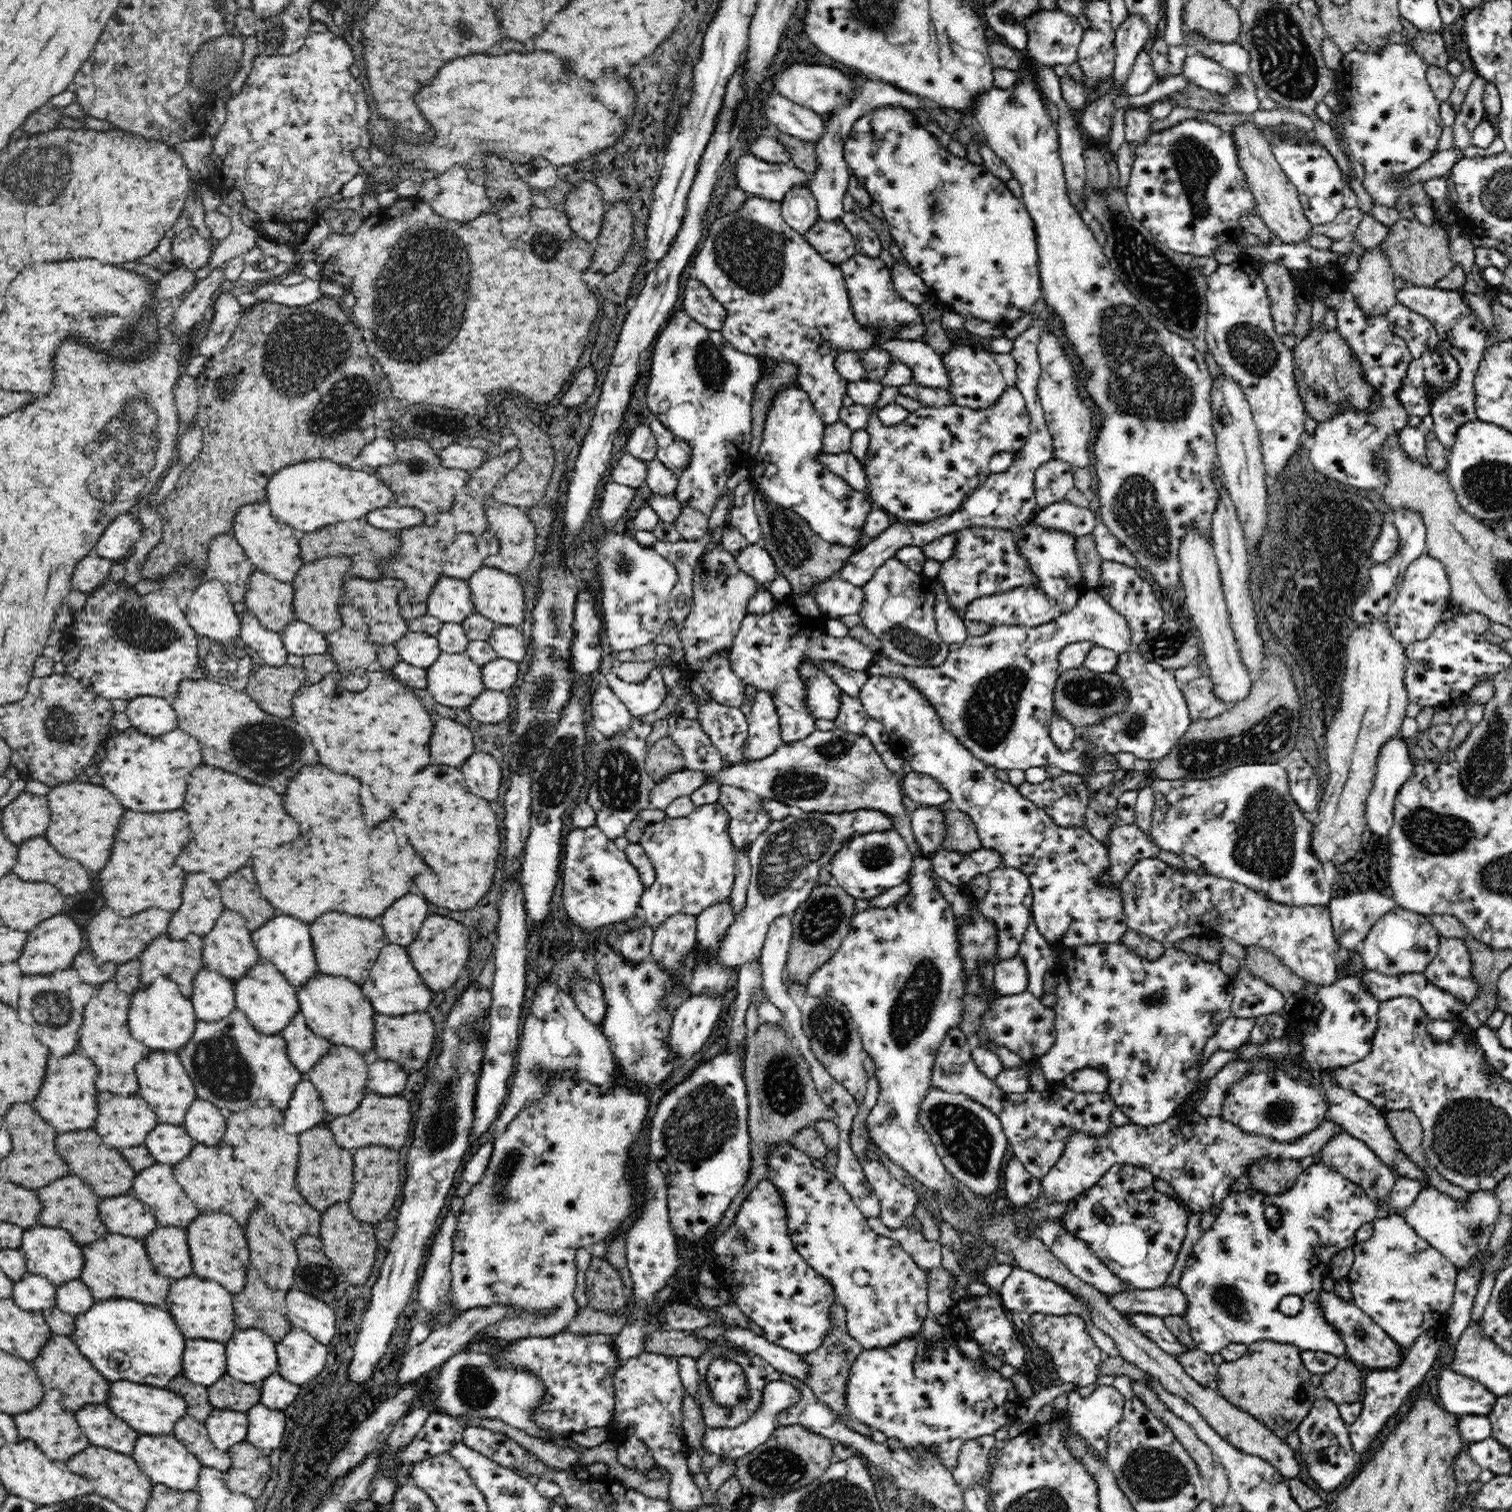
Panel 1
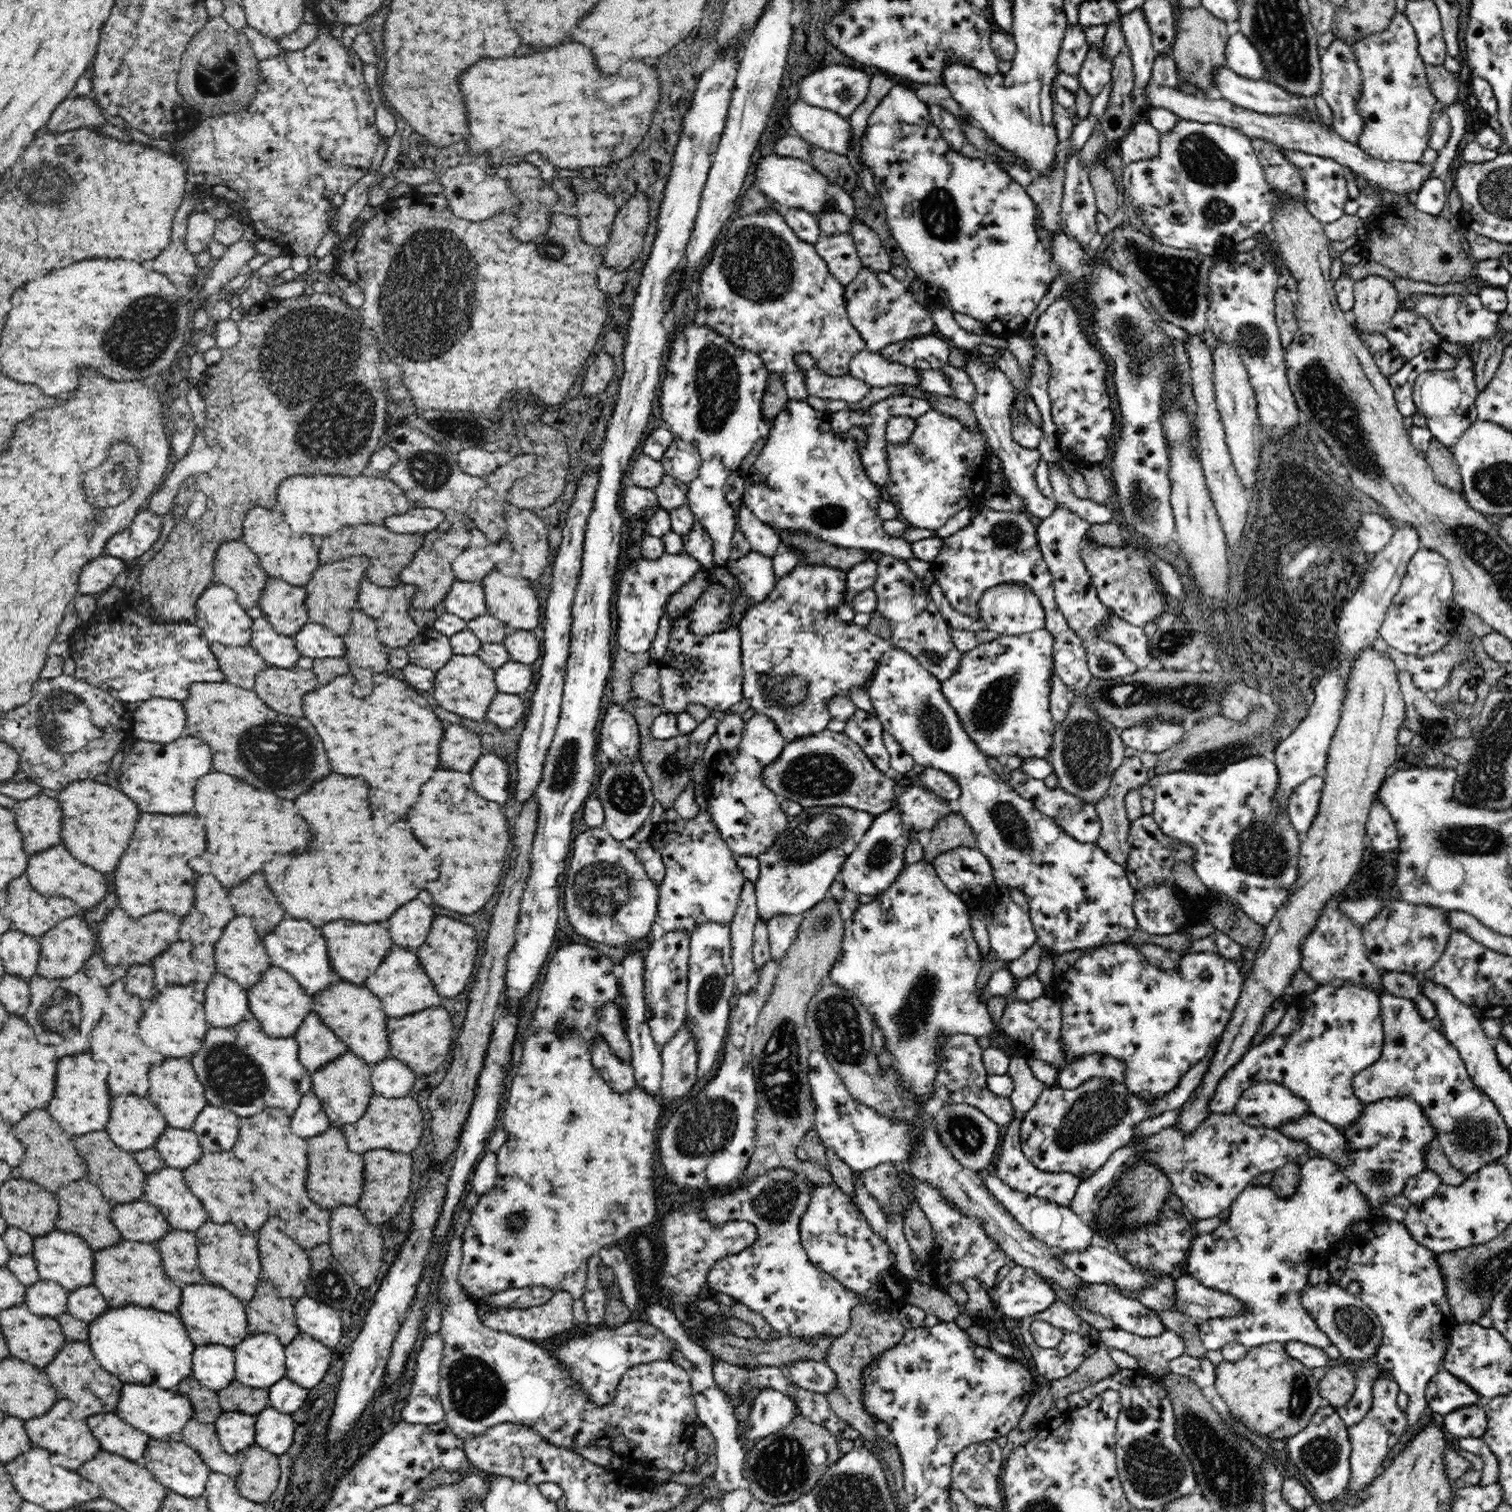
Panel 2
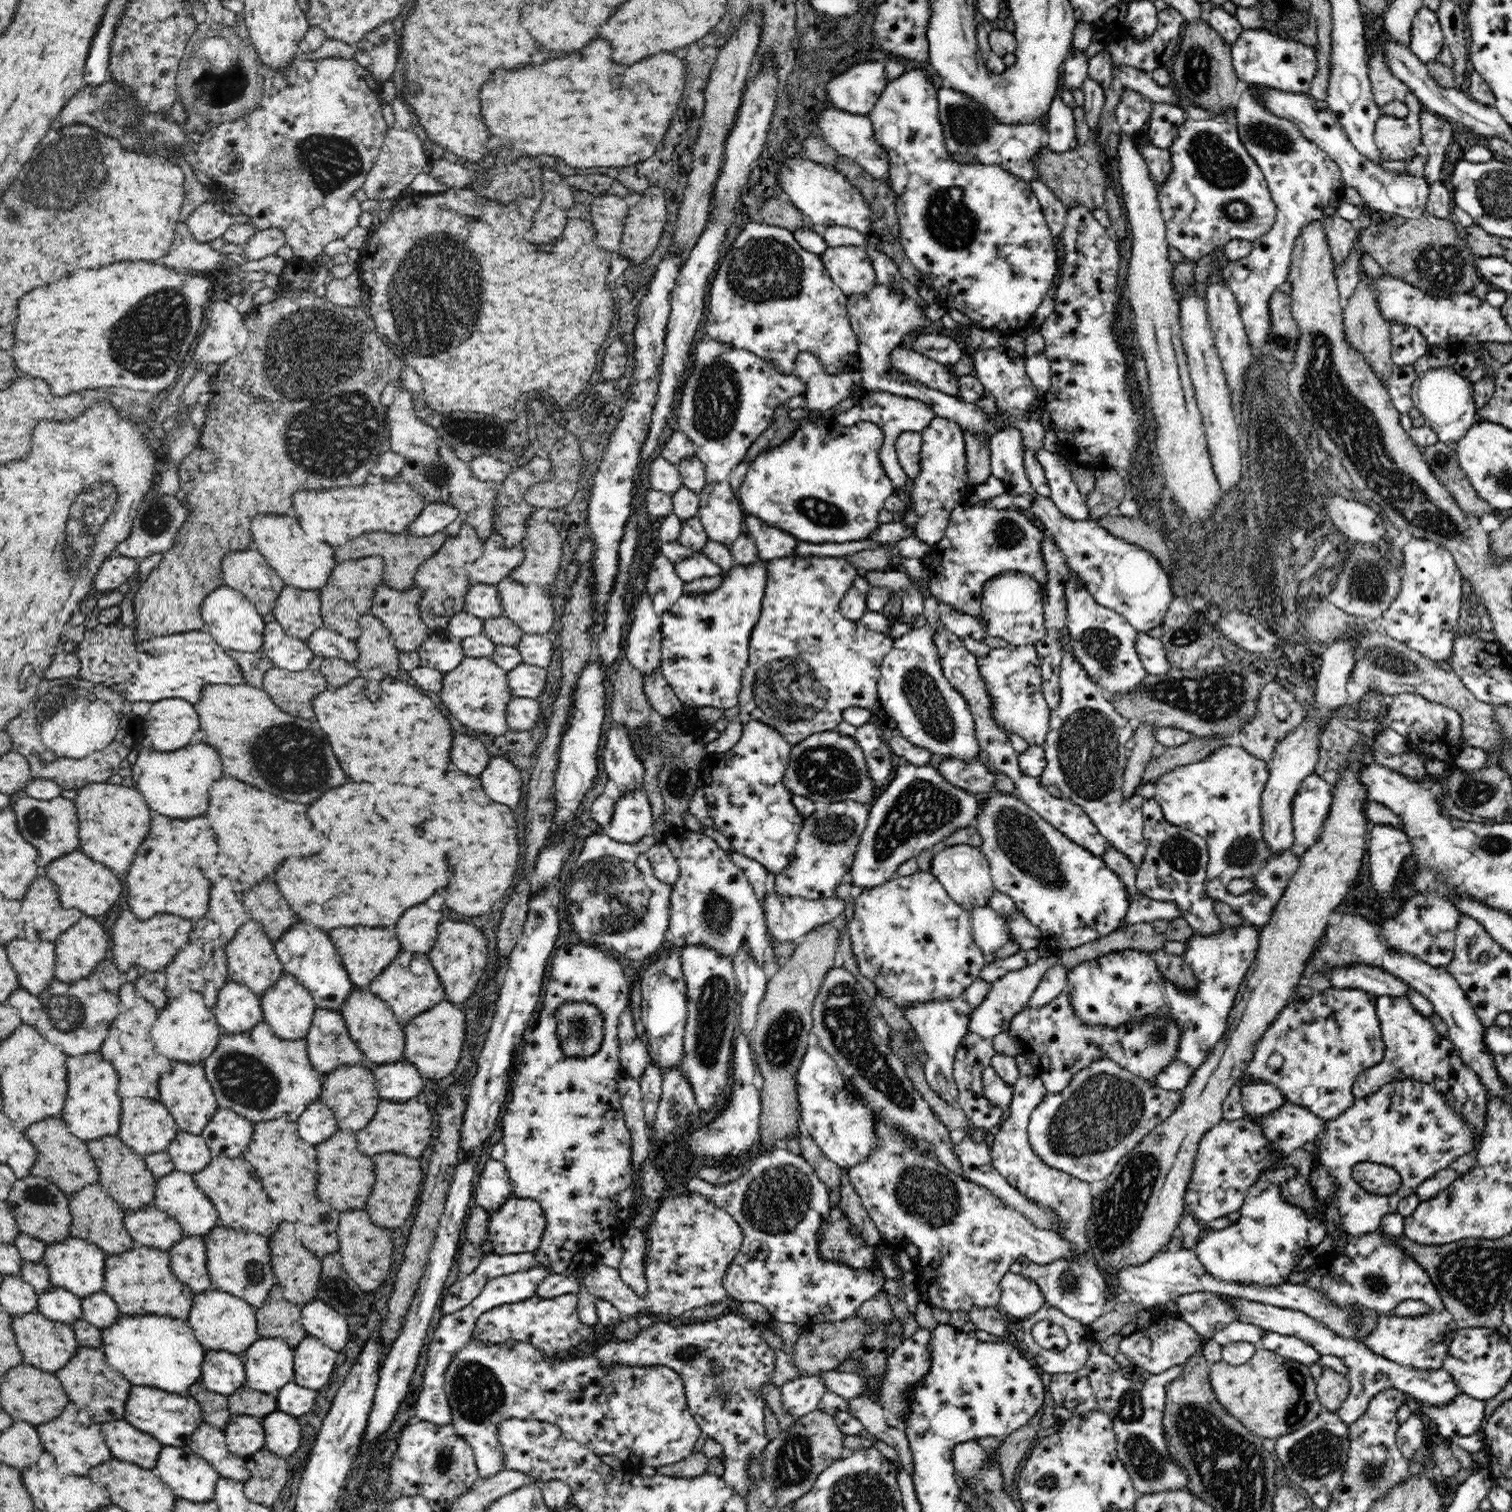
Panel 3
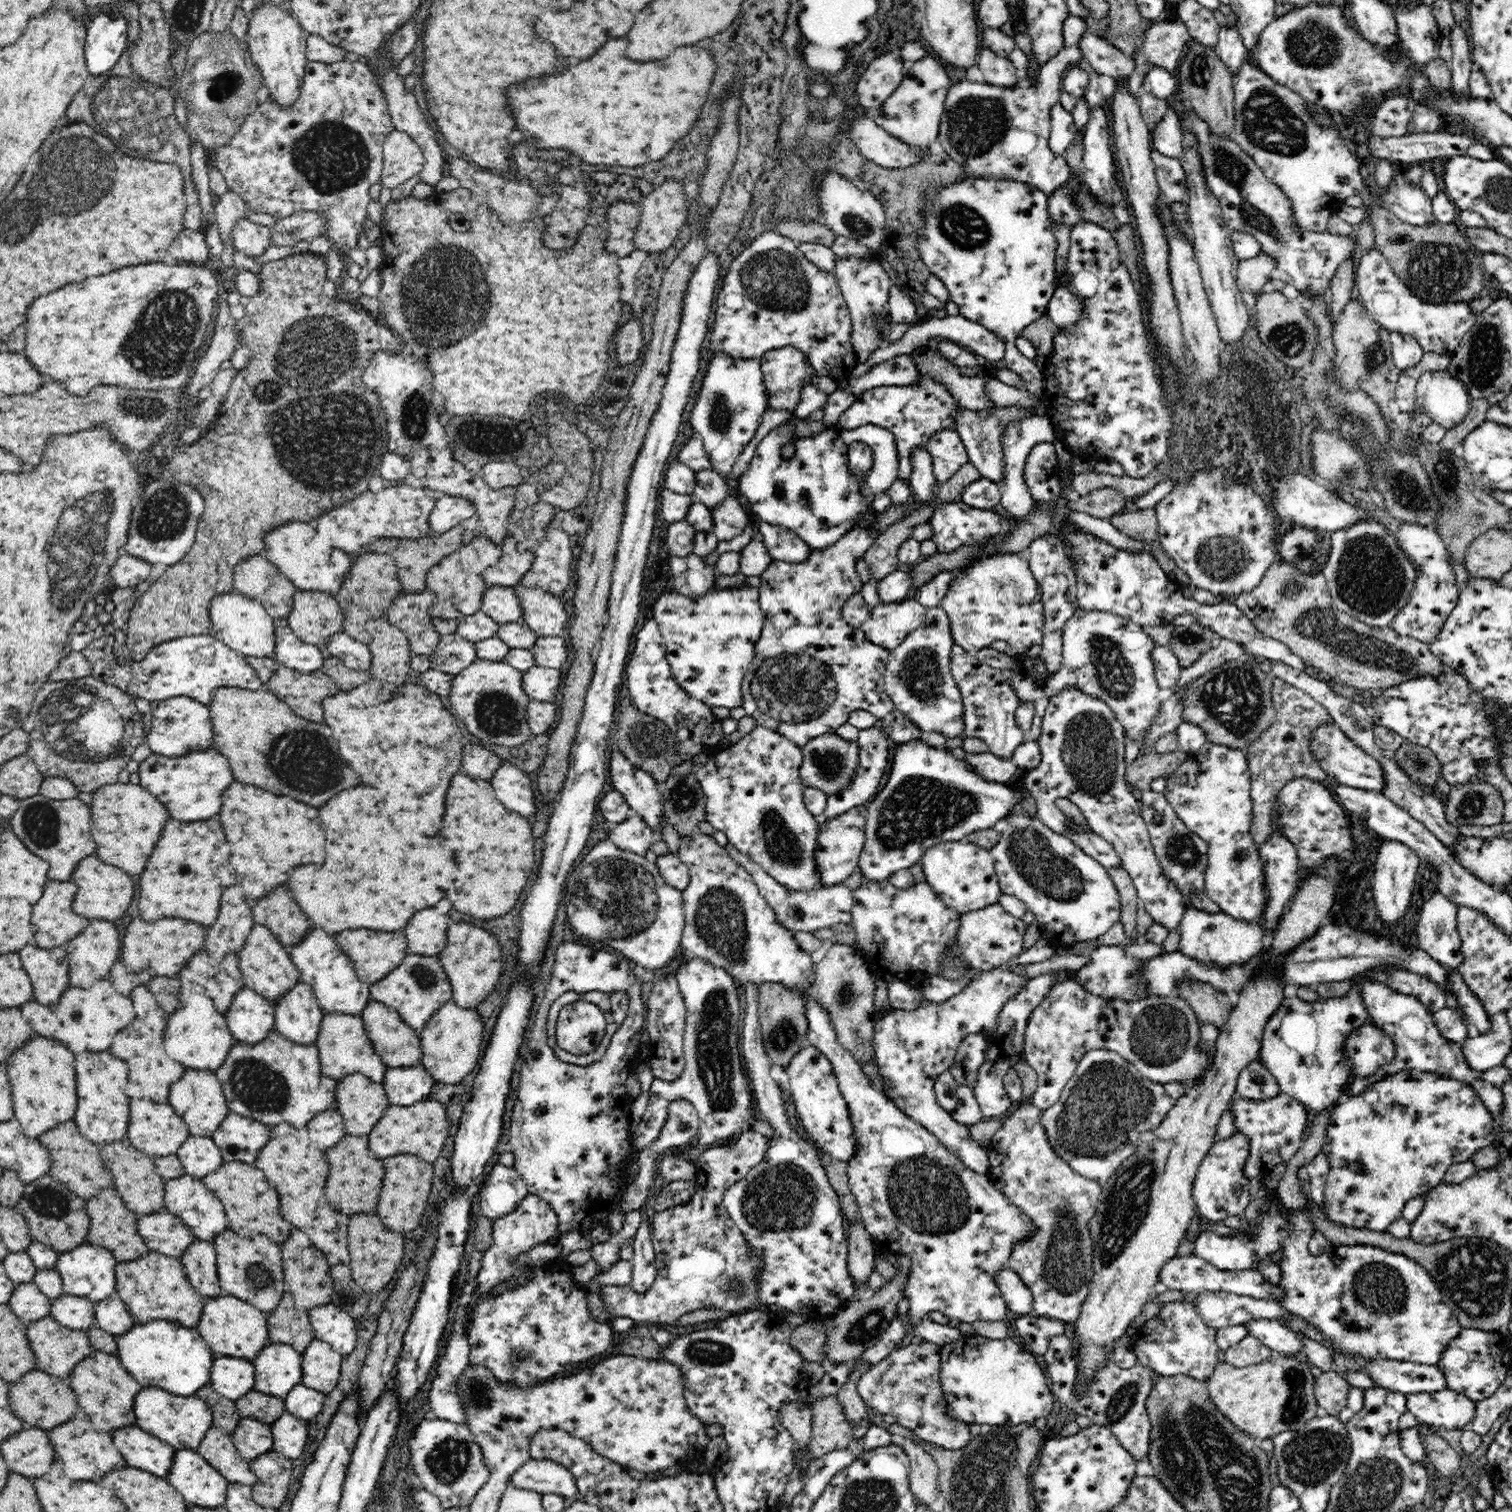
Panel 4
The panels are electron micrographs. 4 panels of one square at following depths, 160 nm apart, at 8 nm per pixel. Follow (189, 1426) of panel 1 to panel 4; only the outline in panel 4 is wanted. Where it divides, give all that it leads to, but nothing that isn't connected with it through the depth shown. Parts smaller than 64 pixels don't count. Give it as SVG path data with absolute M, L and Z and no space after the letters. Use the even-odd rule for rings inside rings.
M210 1427L197 1451L222 1474L230 1483L242 1485L256 1485L258 1476L248 1466L249 1461L244 1460L236 1449L231 1435L224 1434L218 1427Z

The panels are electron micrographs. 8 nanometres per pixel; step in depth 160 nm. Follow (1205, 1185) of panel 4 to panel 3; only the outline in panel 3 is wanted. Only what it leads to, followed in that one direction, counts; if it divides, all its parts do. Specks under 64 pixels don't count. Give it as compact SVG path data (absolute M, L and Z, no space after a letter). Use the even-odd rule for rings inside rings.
M1246 1117L1224 1119L1203 1135L1199 1143L1184 1200L1188 1210L1199 1223L1206 1225L1216 1218L1240 1210L1250 1187L1261 1178L1260 1172L1282 1162L1281 1154L1270 1147L1262 1128Z

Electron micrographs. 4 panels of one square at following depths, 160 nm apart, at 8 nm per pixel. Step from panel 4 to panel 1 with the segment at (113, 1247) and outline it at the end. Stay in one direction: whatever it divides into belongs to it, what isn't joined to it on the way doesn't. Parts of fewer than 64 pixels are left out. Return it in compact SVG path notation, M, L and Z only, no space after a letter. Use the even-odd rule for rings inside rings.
M70 1174L64 1178L55 1179L48 1186L38 1188L35 1192L38 1200L42 1201L42 1214L38 1216L40 1224L67 1230L74 1241L81 1245L104 1238L110 1233L106 1225L102 1224L102 1219L98 1214L100 1197L94 1194L90 1185L86 1184L86 1181L83 1181L78 1175Z

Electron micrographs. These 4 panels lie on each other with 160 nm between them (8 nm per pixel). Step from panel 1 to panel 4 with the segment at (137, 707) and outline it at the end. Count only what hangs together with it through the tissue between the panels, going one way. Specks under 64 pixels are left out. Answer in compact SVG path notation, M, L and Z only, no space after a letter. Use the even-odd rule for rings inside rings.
M180 695L153 703L151 712L153 719L146 743L153 753L166 755L168 758L178 758L179 755L212 748L214 731L210 722L210 709L206 705Z

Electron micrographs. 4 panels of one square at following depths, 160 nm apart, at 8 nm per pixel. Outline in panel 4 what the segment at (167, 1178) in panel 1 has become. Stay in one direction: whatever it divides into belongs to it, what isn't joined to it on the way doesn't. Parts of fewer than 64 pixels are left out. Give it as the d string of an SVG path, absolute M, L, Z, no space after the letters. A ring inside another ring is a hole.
M184 1174L180 1178L166 1180L164 1188L164 1210L180 1217L198 1241L213 1242L218 1234L228 1229L229 1222L226 1220L222 1201L208 1190L201 1179Z

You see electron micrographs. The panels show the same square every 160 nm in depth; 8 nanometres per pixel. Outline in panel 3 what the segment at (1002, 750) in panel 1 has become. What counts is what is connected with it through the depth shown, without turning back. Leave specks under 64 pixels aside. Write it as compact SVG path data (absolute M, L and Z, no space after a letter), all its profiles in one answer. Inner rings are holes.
M1138 631L1138 638L1134 638L1134 647L1147 674L1166 674L1166 671L1174 668L1168 661L1161 639ZM1008 644L1006 648L994 648L978 659L977 664L983 688L987 696L990 696L990 717L994 717L994 721L1006 733L1018 733L1029 745L1042 747L1049 733L1051 710L1041 687L1042 668L1035 645Z

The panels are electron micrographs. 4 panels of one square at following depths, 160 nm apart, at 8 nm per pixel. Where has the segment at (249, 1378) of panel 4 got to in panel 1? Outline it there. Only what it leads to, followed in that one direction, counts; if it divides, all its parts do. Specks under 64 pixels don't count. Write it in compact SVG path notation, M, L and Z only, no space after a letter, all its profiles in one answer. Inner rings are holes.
M186 1339L182 1352L182 1375L192 1382L212 1386L226 1374L225 1346L210 1339Z

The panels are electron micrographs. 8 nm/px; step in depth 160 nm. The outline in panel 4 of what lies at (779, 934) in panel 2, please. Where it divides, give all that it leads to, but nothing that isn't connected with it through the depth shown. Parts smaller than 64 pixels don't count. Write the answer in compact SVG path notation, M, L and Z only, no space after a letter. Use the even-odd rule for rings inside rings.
M729 844L726 851L730 853L730 856L732 856L738 864L741 864L743 867L748 866L748 871L752 875L756 886L759 888L759 893L766 899L768 905L776 911L778 921L780 921L786 929L794 933L800 932L800 930L812 933L813 930L828 928L828 926L834 926L834 924L851 924L853 890L850 890L846 885L840 884L821 887L820 889L806 890L804 892L801 890L800 892L790 890L782 886L776 879L772 878L751 858L748 858L745 854L736 850L732 844Z

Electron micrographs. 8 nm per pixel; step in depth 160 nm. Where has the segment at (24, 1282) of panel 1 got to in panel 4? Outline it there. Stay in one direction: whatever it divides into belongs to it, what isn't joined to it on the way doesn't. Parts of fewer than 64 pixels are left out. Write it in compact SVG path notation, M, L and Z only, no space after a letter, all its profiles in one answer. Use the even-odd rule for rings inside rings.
M63 1294L60 1298L52 1299L51 1303L51 1318L62 1326L86 1331L96 1324L94 1303L86 1297Z

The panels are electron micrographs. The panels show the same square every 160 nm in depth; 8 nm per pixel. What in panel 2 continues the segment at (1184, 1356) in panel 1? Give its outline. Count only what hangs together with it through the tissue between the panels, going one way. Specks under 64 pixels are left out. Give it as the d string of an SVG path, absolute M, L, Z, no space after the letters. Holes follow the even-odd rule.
M1186 1353L1174 1360L1170 1360L1169 1370L1177 1375L1186 1375L1198 1383L1198 1387L1206 1388L1215 1384L1216 1371L1213 1362L1205 1356L1202 1358L1192 1358Z

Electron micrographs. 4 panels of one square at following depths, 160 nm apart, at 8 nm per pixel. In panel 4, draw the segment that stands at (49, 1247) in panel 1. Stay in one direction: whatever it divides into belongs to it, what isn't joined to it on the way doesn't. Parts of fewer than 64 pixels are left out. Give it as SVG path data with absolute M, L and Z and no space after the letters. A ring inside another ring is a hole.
M84 1244L74 1247L74 1250L59 1253L55 1270L62 1277L64 1294L86 1297L93 1303L97 1303L105 1298L116 1296L114 1290L116 1266L117 1260L110 1250L102 1246Z

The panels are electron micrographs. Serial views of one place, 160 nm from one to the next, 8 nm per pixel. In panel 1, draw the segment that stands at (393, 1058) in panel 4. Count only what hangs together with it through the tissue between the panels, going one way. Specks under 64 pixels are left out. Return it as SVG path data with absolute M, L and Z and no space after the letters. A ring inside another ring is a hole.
M317 973L308 982L297 988L297 998L299 1001L299 1012L306 1018L307 1026L314 1035L325 1038L333 1045L344 1045L355 1048L358 1053L368 1054L374 1046L374 1008L366 995L362 993L361 985L353 983L346 977L337 977Z

